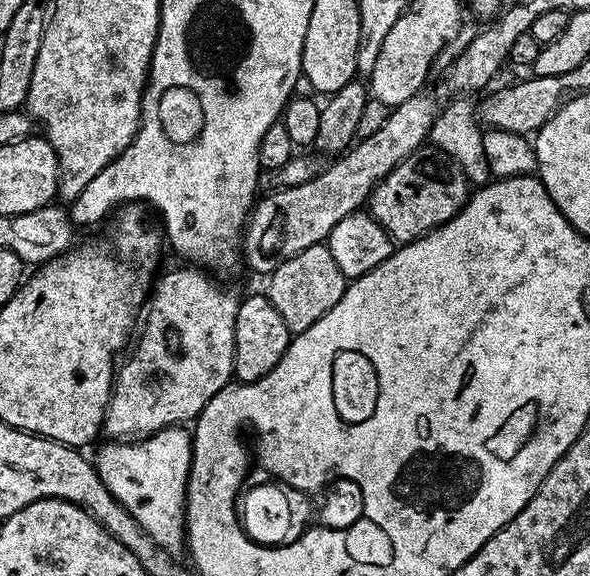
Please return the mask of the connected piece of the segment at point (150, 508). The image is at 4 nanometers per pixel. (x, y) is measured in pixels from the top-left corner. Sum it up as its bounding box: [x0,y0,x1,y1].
[93,425,195,552]

